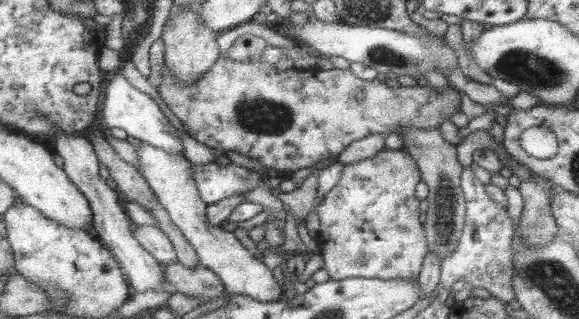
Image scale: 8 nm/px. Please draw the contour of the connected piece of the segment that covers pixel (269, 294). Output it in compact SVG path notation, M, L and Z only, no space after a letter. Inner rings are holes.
M141 141L137 147L140 171L147 178L151 188L153 188L156 195L160 198L160 201L171 211L174 221L184 230L186 237L190 239L191 244L198 250L202 264L218 272L231 292L248 294L257 300L261 300L261 302L275 302L276 300L281 301L286 298L285 291L287 285L281 284L275 278L273 269L271 270L254 251L247 248L247 245L243 244L235 236L233 230L231 231L230 229L227 231L221 226L210 224L210 218L208 217L208 206L210 204L202 197L201 189L194 177L196 173L194 163L189 158L186 158L185 155L170 153L168 150L160 146L155 146L147 141Z

